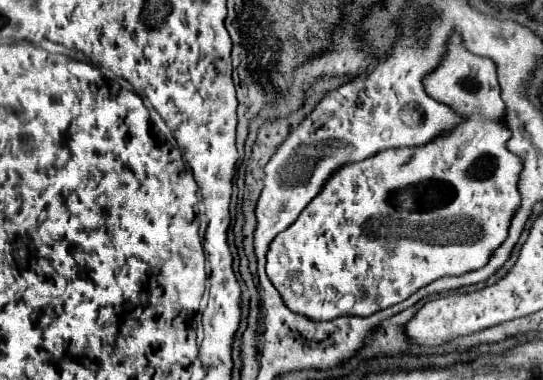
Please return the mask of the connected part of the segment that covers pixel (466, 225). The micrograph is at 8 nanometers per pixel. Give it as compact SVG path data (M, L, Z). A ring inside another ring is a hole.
M452 33L448 43L446 43L446 53L444 59L440 61L440 65L436 67L436 71L428 73L424 77L424 89L428 91L428 95L432 95L436 101L452 107L454 111L462 113L464 119L458 123L458 127L454 127L450 133L440 135L436 139L432 139L432 143L426 143L424 147L398 147L398 149L388 149L388 151L380 151L364 161L356 161L356 163L346 163L344 169L338 169L336 173L332 173L332 177L328 179L328 183L324 183L322 191L312 199L312 203L308 203L308 207L298 215L298 219L286 227L280 235L274 237L274 241L270 243L268 249L268 277L272 281L272 285L280 291L286 307L294 313L306 315L314 321L328 321L334 317L342 317L342 315L360 315L360 317L368 317L380 309L386 309L390 305L396 305L404 299L408 299L412 293L416 293L420 287L426 287L428 283L440 279L440 277L448 277L448 275L464 275L468 271L476 271L484 265L488 265L488 259L492 257L492 253L504 243L504 239L508 237L508 227L512 217L516 215L518 207L520 207L520 193L518 193L518 181L520 181L520 171L522 171L522 159L518 155L512 155L506 147L506 141L510 139L510 131L506 129L504 123L504 113L506 113L506 105L500 99L500 85L498 85L498 73L496 73L496 63L488 57L478 57L466 51L464 41L458 33Z

